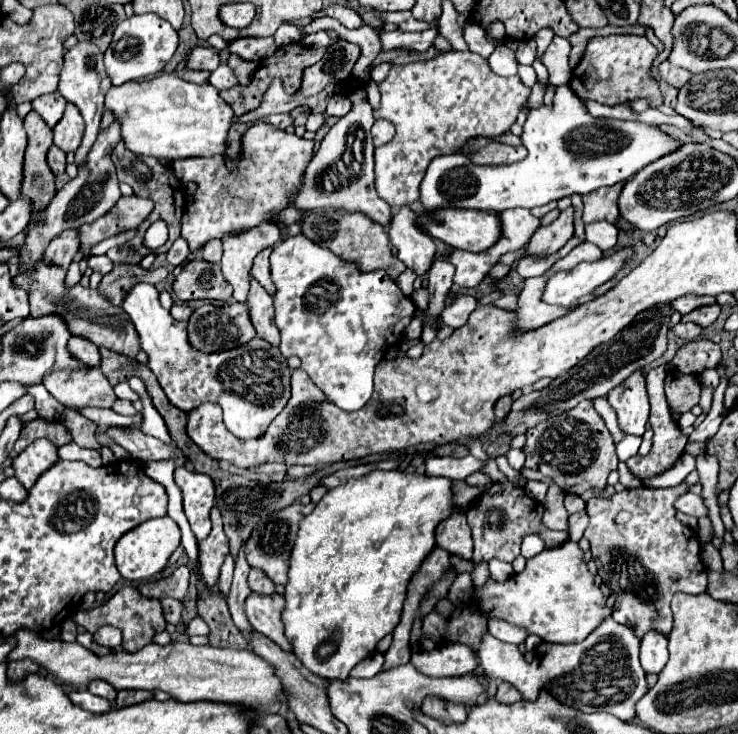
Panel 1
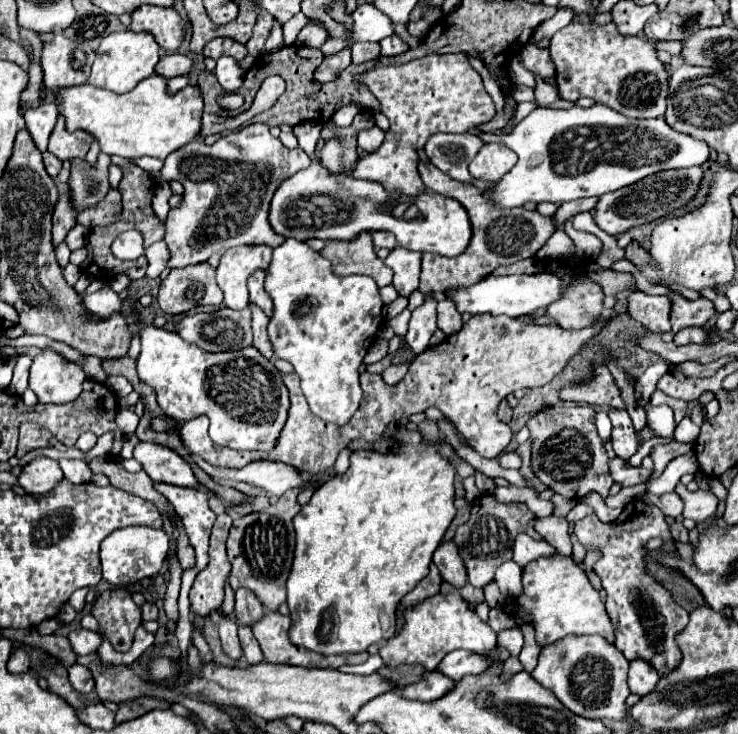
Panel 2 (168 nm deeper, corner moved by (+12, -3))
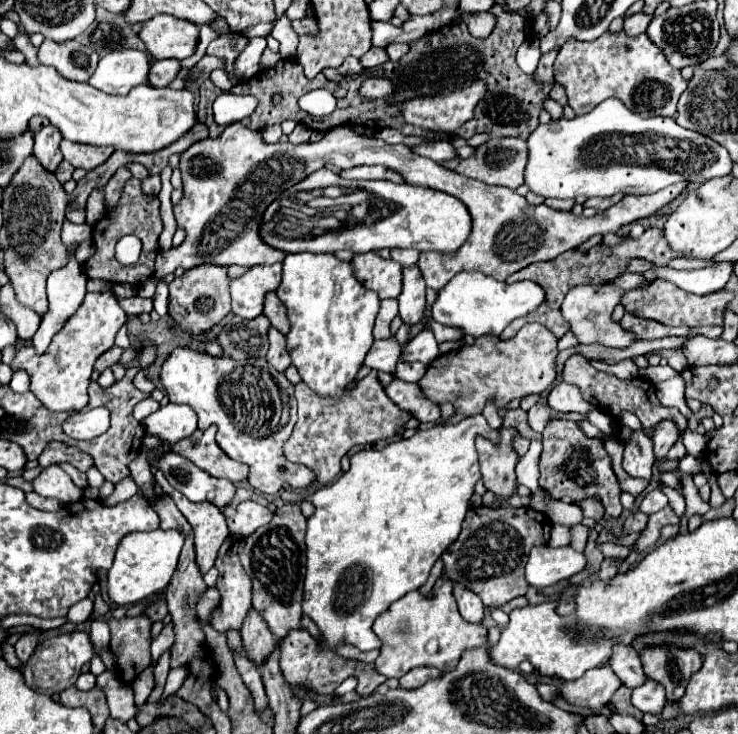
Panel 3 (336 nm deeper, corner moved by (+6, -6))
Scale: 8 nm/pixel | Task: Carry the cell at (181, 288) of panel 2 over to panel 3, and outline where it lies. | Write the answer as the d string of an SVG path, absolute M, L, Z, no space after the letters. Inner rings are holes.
M198 265L188 269L184 275L176 277L170 287L170 303L168 315L186 331L198 335L216 325L224 315L230 313L230 291L228 291L228 275L226 267L218 265Z

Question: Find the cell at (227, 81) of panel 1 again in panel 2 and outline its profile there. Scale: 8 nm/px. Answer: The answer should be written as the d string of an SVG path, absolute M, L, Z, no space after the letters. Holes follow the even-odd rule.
M222 56L216 64L214 74L226 92L236 92L244 80L244 70L240 68L238 60L232 56Z

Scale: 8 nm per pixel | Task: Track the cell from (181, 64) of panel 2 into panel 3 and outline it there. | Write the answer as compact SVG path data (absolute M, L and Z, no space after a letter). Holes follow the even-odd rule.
M162 59L162 61L154 61L150 75L148 75L148 83L154 87L168 87L174 77L180 71L180 61L178 59Z

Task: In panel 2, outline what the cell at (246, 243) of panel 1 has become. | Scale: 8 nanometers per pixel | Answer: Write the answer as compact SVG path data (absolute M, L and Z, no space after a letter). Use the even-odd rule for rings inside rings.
M268 246L260 248L232 248L228 250L216 270L218 286L224 292L224 304L232 310L244 310L248 306L246 280L256 270L266 270L272 260L272 250Z

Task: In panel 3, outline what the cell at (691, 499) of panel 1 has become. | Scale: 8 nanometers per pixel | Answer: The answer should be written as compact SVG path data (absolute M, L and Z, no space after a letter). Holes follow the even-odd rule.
M652 489L650 493L646 493L646 497L642 499L642 505L640 505L640 511L646 513L646 515L652 515L660 509L664 509L668 505L668 497L660 491L660 489Z

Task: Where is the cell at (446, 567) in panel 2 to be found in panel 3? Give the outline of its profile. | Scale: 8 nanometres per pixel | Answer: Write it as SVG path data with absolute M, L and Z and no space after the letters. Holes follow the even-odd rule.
M454 583L454 597L458 601L458 609L462 611L462 617L470 623L480 623L484 617L484 605L478 599L478 595L470 593L460 583Z

